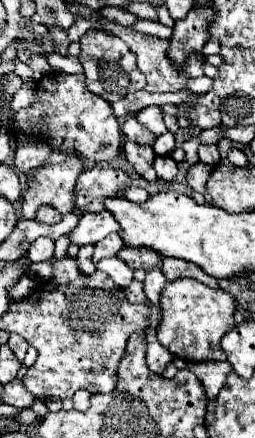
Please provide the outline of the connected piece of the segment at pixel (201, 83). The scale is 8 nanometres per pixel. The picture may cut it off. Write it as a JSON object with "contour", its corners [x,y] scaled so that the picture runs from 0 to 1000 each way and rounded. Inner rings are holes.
{"contour":[[[796,174],[788,178],[753,178],[741,183],[733,203],[765,217],[788,217],[824,208],[831,194],[835,183],[812,174]]]}

